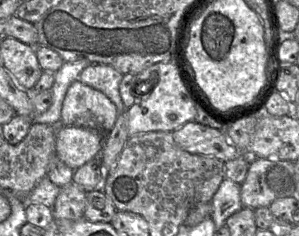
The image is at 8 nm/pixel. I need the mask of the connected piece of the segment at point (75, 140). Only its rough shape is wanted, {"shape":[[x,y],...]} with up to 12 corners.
{"shape":[[59,125],[55,152],[76,170],[101,154],[99,130]]}

